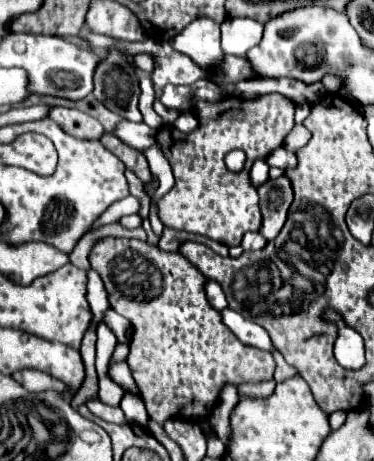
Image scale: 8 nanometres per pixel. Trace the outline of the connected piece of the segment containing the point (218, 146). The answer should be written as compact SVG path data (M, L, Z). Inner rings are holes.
M279 94L251 102L229 96L219 104L197 104L195 116L199 126L191 134L181 134L171 126L163 126L157 140L175 174L175 186L159 202L159 218L163 224L207 236L225 246L239 246L245 232L257 232L261 228L261 216L257 188L249 182L249 170L253 160L267 158L273 148L283 144L285 136L295 126L293 112L295 106ZM235 148L247 154L241 172L227 170L223 162L223 156Z

